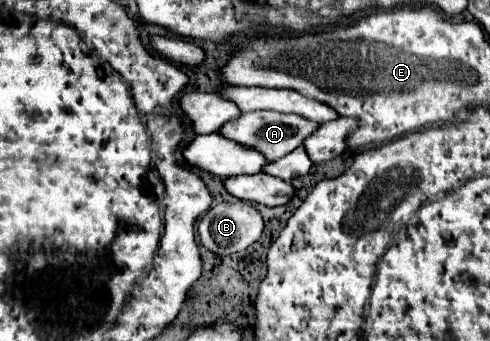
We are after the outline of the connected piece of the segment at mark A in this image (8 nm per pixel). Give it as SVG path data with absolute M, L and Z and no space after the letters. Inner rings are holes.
M258 110L258 112L242 112L236 120L228 120L228 124L222 124L218 132L224 134L224 138L234 140L236 144L256 148L260 154L264 154L264 158L268 162L274 162L274 160L286 156L288 152L292 152L294 148L298 148L316 128L318 128L318 124L304 120L302 116L296 116L296 114Z

